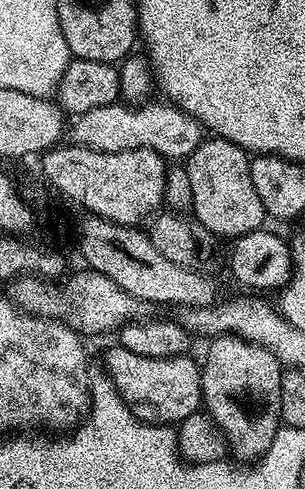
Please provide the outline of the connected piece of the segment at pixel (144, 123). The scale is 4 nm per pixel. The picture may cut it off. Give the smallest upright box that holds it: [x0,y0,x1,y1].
[66,102,205,161]

